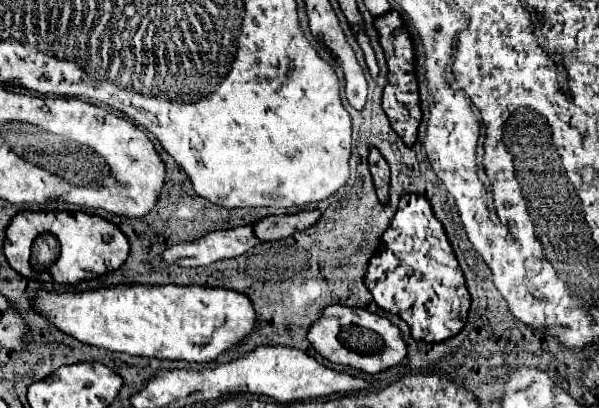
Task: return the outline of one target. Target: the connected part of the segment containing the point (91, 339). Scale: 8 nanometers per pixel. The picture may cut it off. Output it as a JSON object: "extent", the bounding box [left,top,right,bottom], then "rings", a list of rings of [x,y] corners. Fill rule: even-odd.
{"extent":[35,284,261,364],"rings":[[[175,284],[117,286],[81,294],[39,292],[35,308],[47,316],[49,322],[59,326],[59,330],[65,330],[83,344],[131,356],[199,364],[213,362],[225,350],[239,346],[261,322],[261,316],[241,292]]]}

